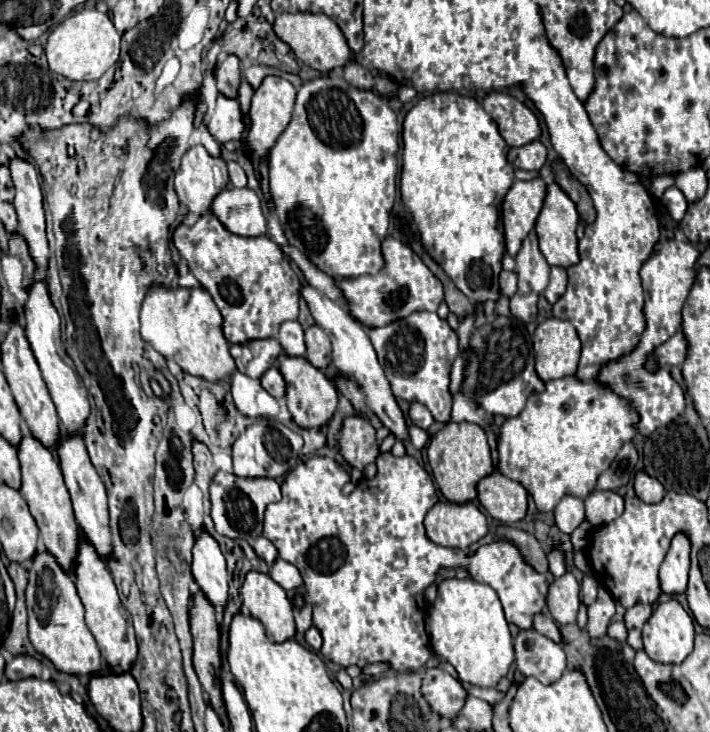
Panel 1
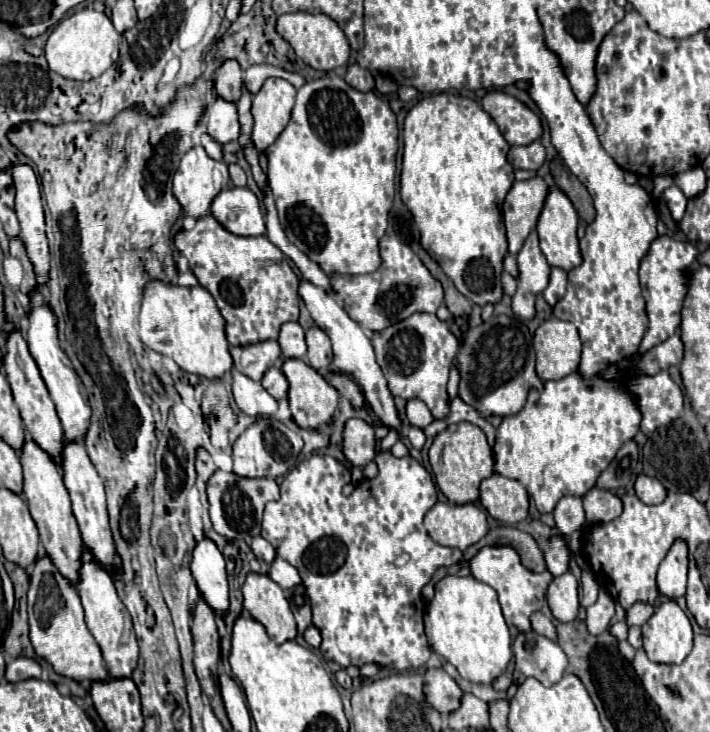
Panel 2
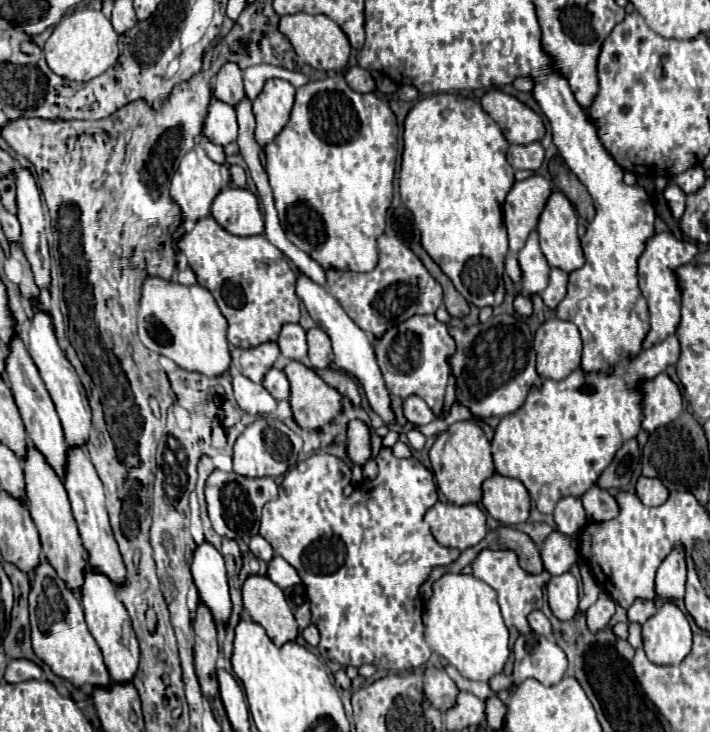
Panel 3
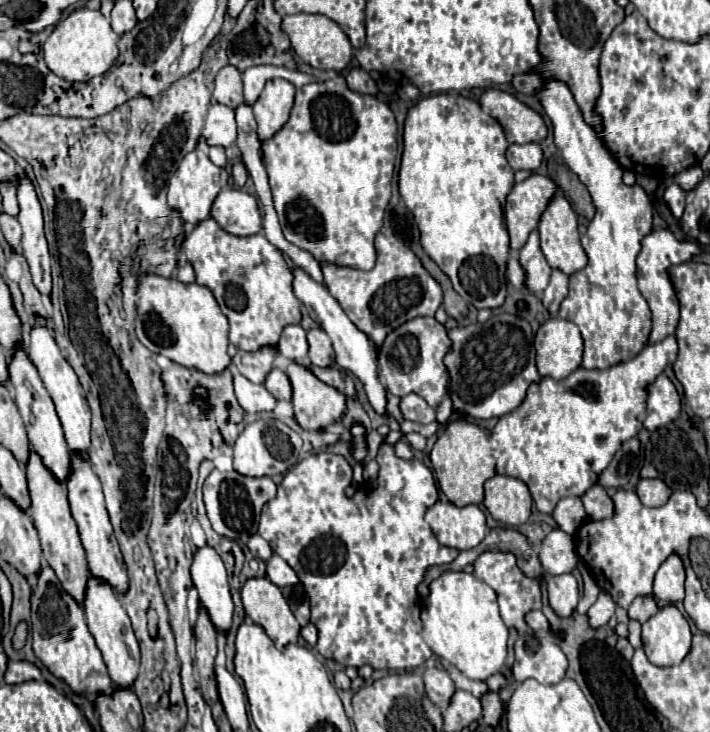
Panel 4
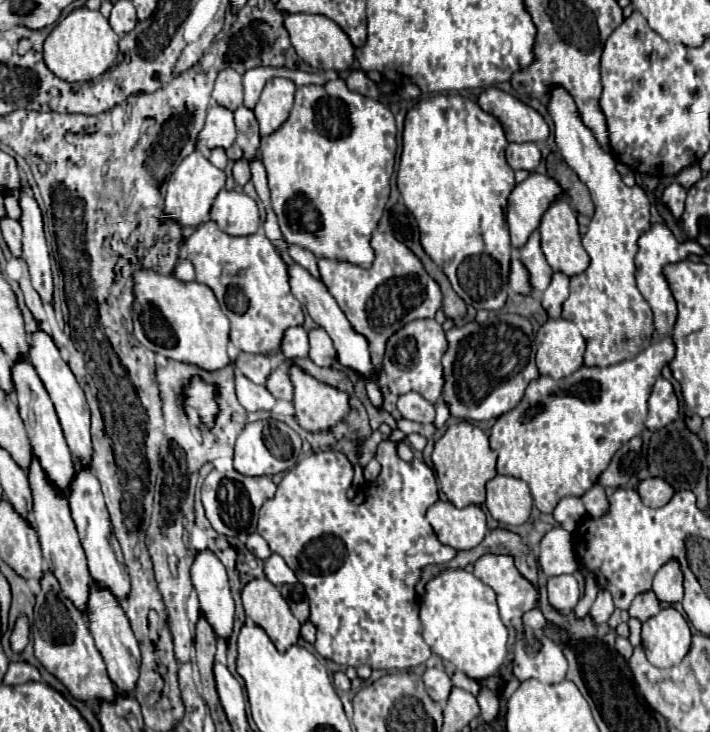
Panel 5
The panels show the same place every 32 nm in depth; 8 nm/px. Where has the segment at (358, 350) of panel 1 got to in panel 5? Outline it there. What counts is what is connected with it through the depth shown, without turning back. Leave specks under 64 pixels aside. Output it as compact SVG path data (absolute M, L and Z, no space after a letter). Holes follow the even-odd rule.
M292 264L288 266L288 274L290 274L290 286L292 286L292 294L306 306L308 314L312 316L314 322L318 322L318 326L322 326L328 336L332 338L334 342L334 348L336 348L336 354L338 354L338 364L352 370L354 374L358 374L358 378L364 380L366 384L366 392L368 392L368 398L370 402L380 410L382 404L384 404L384 396L382 396L382 390L380 390L380 384L374 380L376 376L376 368L372 364L372 354L370 354L370 348L368 348L368 340L364 340L364 336L360 336L352 324L348 324L348 318L344 316L344 312L340 310L340 306L336 304L336 300L332 298L332 294L324 288L324 284L320 280L316 280L308 270L304 270L302 266L298 264Z

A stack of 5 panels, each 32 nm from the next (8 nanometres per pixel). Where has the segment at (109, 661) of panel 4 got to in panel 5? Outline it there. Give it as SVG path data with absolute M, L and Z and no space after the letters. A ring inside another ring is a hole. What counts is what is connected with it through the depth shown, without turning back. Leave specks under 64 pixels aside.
M94 582L90 584L90 598L88 598L88 606L86 606L86 618L88 618L88 626L90 632L94 636L96 648L100 650L106 668L108 668L108 676L114 682L118 692L132 692L134 684L138 680L138 668L140 668L140 650L138 650L138 642L134 638L134 632L130 628L128 616L126 612L120 608L120 602L116 600L116 596L112 596L112 592L108 592L108 588L98 588Z

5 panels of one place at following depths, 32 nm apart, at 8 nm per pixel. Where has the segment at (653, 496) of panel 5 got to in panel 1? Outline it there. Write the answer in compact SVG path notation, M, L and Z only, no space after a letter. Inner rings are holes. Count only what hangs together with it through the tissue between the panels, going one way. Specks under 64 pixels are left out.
M638 472L636 474L634 490L636 490L636 496L646 504L656 504L664 496L664 486L656 478L648 476L646 472Z

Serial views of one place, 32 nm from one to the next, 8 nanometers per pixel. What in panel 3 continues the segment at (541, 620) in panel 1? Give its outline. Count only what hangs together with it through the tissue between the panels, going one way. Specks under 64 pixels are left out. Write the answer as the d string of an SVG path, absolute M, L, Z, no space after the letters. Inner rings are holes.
M540 610L532 612L532 614L528 616L528 622L530 622L530 626L532 626L532 630L534 630L536 634L542 634L542 636L552 638L552 624L550 624L550 620L548 620Z

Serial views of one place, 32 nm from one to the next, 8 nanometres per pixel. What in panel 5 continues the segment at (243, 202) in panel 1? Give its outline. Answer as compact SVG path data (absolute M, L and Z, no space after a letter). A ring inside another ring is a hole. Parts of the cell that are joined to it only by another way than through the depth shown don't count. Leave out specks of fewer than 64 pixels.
M220 190L212 204L210 218L232 236L256 234L262 224L256 200L242 190Z

